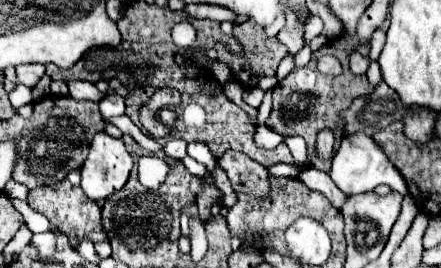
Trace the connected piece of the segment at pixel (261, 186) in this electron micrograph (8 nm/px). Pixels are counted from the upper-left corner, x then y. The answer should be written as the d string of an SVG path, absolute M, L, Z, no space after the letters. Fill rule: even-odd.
M228 150L218 160L218 164L226 170L228 180L236 194L248 194L254 198L268 196L270 192L268 170L262 164L250 160L242 152L232 152L232 150Z

